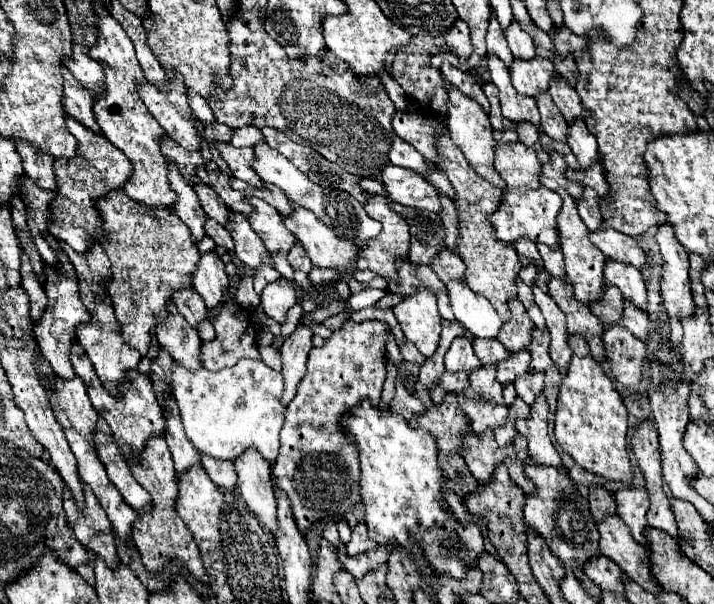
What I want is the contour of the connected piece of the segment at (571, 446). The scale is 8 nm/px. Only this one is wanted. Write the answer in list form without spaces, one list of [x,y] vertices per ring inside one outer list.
[[[568,335],[572,347],[572,359],[566,377],[560,383],[558,407],[554,419],[554,435],[564,453],[590,473],[612,481],[632,481],[630,459],[626,451],[626,433],[628,433],[628,415],[626,407],[614,387],[606,377],[600,363],[590,355],[590,349],[582,335]]]

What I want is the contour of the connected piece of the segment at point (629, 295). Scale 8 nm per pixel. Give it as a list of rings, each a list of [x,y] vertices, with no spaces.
[[[606,259],[604,277],[606,277],[608,283],[616,285],[626,299],[630,299],[640,309],[646,309],[646,305],[648,305],[646,285],[644,285],[642,273],[636,267],[614,261],[614,259]]]

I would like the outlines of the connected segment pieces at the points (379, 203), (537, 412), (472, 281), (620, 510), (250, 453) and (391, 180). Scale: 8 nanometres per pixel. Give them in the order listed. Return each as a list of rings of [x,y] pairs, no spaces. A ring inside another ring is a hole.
[[[368,193],[368,203],[364,203],[364,211],[368,213],[368,217],[374,217],[376,221],[380,221],[384,225],[382,233],[374,239],[368,239],[362,247],[360,247],[360,253],[358,253],[358,261],[356,261],[356,267],[362,267],[362,269],[370,269],[374,273],[378,273],[380,277],[384,279],[392,279],[396,277],[396,259],[398,257],[406,257],[408,253],[408,247],[410,247],[410,233],[408,233],[408,225],[406,221],[390,209],[388,201],[384,197],[378,197],[378,195],[372,195]]]
[[[544,393],[536,397],[536,401],[530,405],[530,417],[528,419],[516,419],[516,429],[526,437],[528,451],[534,461],[542,461],[544,465],[562,467],[560,455],[556,453],[550,437],[548,437],[548,403]]]
[[[448,131],[436,135],[434,149],[440,155],[440,161],[438,161],[436,167],[442,173],[446,173],[446,177],[450,179],[450,183],[456,191],[452,201],[454,201],[454,207],[456,207],[456,213],[458,213],[458,231],[460,231],[458,253],[462,257],[464,265],[466,265],[464,281],[470,285],[470,289],[474,293],[482,293],[494,305],[498,315],[506,321],[506,317],[510,317],[506,301],[516,295],[516,275],[518,275],[522,265],[520,265],[520,259],[518,259],[514,247],[498,241],[496,233],[494,233],[494,227],[488,221],[488,217],[500,205],[502,189],[490,185],[488,181],[484,181],[482,177],[476,175],[476,171],[470,167],[466,157],[460,153],[460,149],[450,139]]]
[[[624,487],[614,493],[616,499],[616,513],[630,529],[632,537],[648,547],[644,539],[644,527],[646,527],[646,511],[648,511],[648,491],[646,487]]]
[[[246,449],[234,461],[238,475],[238,491],[248,503],[248,509],[256,513],[262,525],[270,531],[276,529],[276,497],[270,485],[270,463],[256,451]]]
[[[386,167],[382,171],[382,185],[390,201],[440,213],[440,201],[438,191],[416,171],[402,169],[402,167]]]

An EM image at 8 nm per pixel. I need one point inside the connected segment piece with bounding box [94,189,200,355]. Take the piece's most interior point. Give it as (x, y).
(151, 253)

